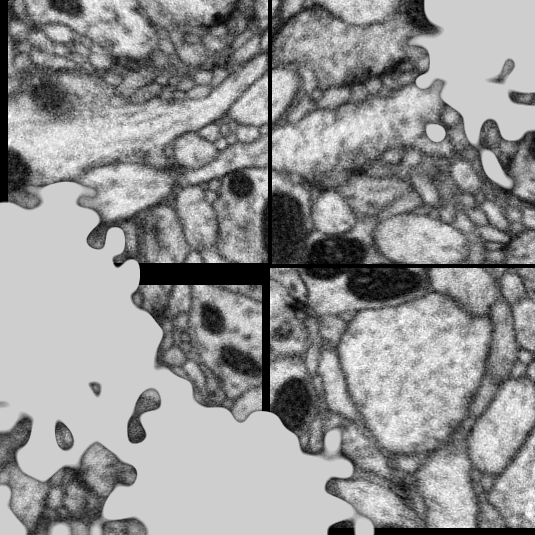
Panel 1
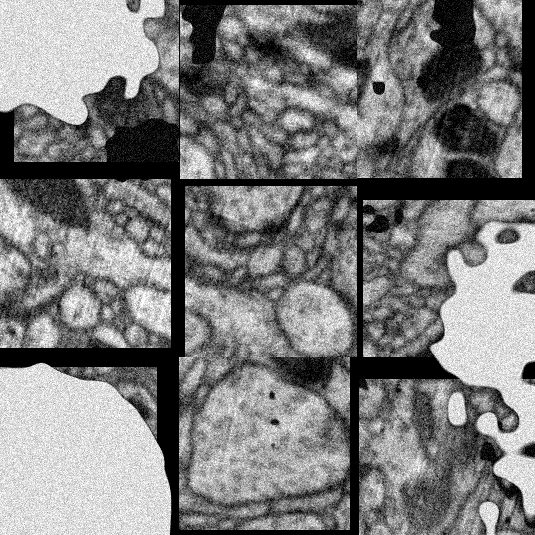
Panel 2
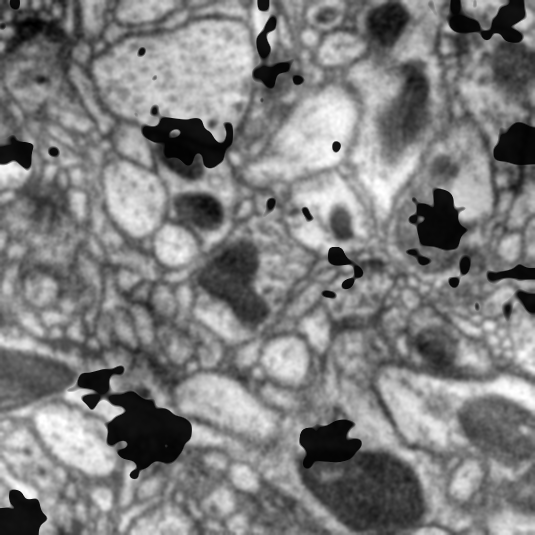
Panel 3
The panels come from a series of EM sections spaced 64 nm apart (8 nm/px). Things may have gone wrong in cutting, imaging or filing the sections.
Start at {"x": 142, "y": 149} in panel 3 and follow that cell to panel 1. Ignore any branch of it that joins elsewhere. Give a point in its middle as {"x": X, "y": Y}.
{"x": 470, "y": 283}

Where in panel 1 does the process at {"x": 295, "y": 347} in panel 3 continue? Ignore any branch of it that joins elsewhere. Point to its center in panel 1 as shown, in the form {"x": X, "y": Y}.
{"x": 194, "y": 151}

